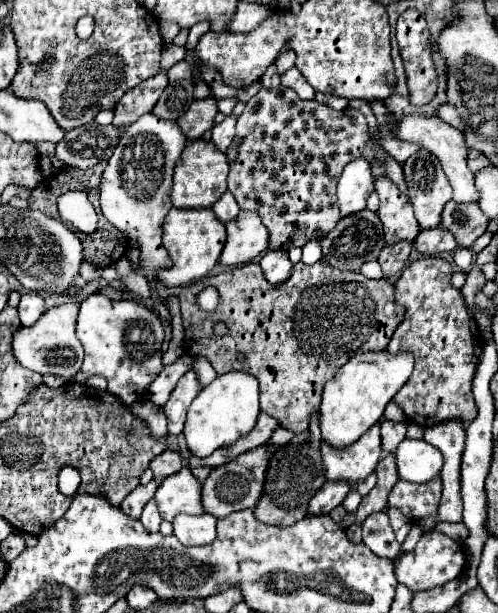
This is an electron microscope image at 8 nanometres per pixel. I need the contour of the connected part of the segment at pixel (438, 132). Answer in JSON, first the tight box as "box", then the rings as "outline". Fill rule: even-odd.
{"box":[387,112,479,202],"outline":[[[387,112],[389,120],[389,132],[405,142],[413,142],[413,144],[421,144],[423,148],[427,148],[431,154],[435,154],[445,170],[445,176],[449,178],[451,186],[453,186],[453,200],[455,202],[477,202],[479,200],[479,192],[473,184],[473,172],[467,168],[467,148],[463,142],[463,134],[449,126],[447,122],[443,122],[437,116],[423,116],[423,114],[405,114],[401,118],[397,118],[393,112]]]}

